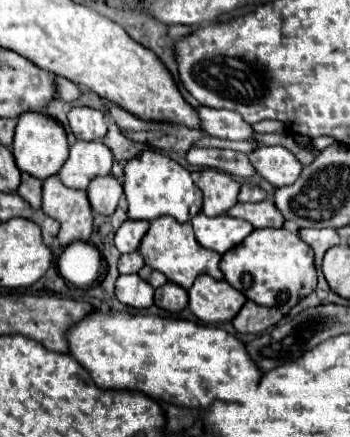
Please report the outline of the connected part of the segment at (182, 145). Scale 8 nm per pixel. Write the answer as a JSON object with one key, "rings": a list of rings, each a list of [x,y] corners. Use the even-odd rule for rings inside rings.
{"rings":[[[111,106],[111,118],[115,118],[115,124],[123,130],[123,134],[127,134],[127,138],[135,142],[147,142],[157,150],[187,152],[205,136],[203,130],[195,130],[185,124],[175,126],[171,122],[141,120],[119,106]]]}

